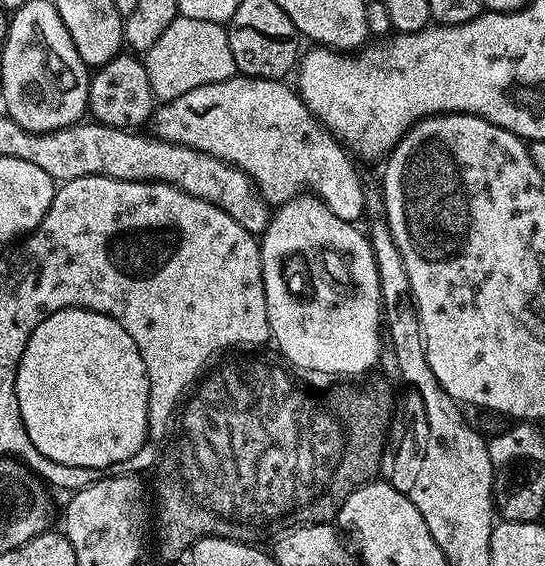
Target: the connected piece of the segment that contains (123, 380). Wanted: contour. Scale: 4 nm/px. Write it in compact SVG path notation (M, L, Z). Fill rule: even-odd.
M61 310L55 314L49 314L32 332L18 365L16 400L18 401L18 411L22 417L22 423L28 432L28 440L32 440L32 444L36 444L36 448L45 458L61 466L68 466L74 472L85 468L86 458L92 465L99 466L102 472L106 472L109 471L106 470L109 466L118 466L121 462L122 465L129 463L130 458L136 456L136 452L143 450L151 441L150 425L152 425L152 419L148 412L149 399L150 381L136 344L128 336L128 332L124 332L124 328L120 328L116 319L108 317L107 314L97 314L94 310Z

